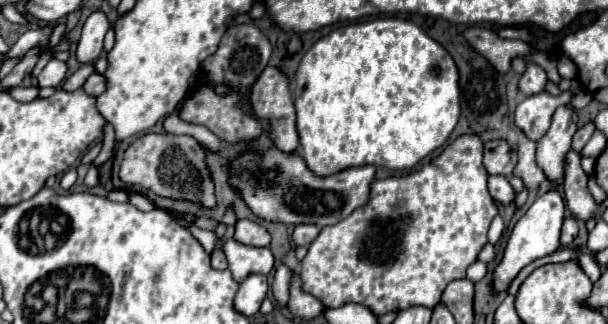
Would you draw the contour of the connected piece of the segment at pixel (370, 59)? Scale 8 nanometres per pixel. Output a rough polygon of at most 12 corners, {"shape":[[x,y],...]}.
{"shape":[[420,26],[336,28],[294,76],[318,176],[410,170],[460,120]]}

